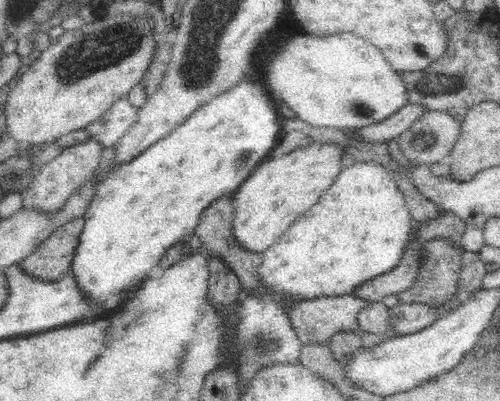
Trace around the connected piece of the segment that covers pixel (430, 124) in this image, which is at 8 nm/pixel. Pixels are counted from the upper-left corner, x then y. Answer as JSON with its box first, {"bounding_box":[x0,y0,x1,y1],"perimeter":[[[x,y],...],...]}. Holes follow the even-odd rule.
{"bounding_box":[396,110,461,164],"perimeter":[[[426,110],[418,116],[418,119],[406,128],[396,141],[399,142],[402,153],[406,159],[418,164],[438,163],[447,160],[451,149],[458,141],[461,122],[454,116],[444,112]],[[420,133],[431,137],[429,147],[413,147],[414,137]]]}

